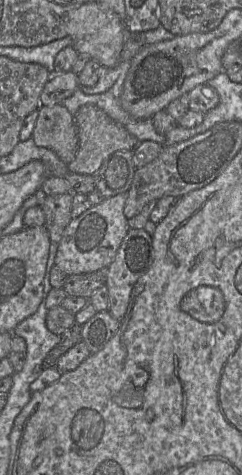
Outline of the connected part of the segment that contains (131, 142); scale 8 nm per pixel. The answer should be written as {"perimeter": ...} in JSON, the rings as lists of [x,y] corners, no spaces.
{"perimeter":[[[83,105],[74,117],[78,133],[78,150],[75,159],[68,164],[68,170],[71,172],[93,175],[113,153],[134,150],[140,143],[123,125],[95,105]]]}

